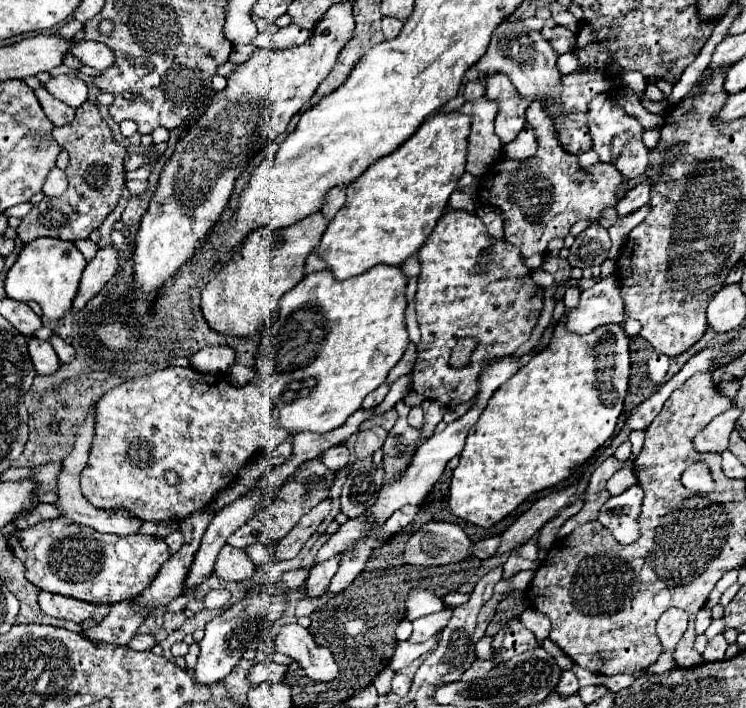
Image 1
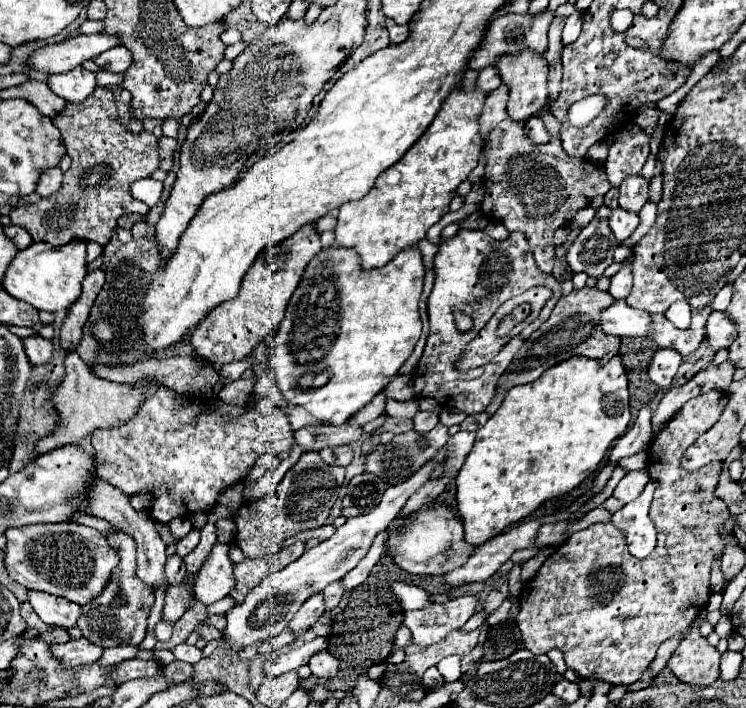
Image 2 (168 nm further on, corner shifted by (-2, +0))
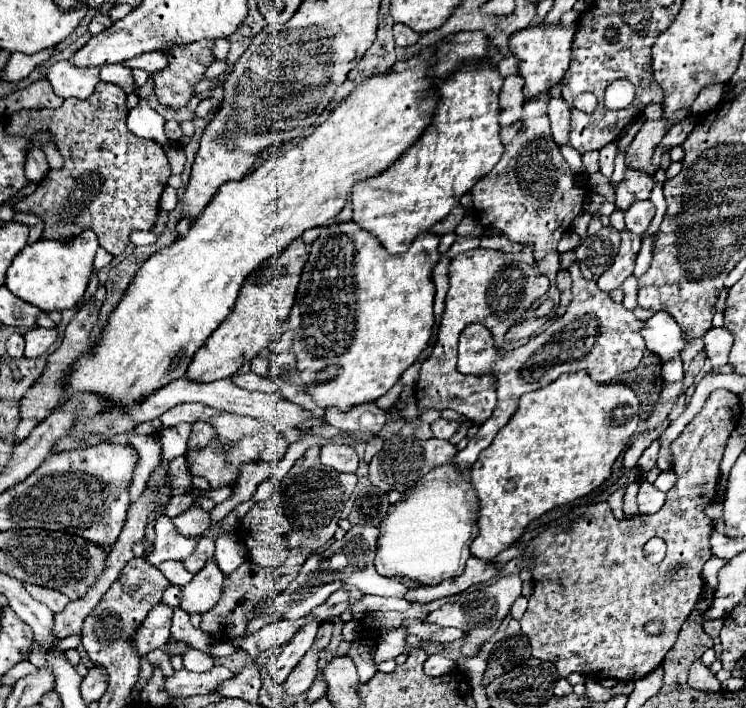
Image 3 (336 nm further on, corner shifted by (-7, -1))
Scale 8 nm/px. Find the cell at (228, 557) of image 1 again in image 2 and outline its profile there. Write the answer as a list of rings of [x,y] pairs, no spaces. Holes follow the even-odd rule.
[[[214,544],[210,556],[202,564],[196,584],[194,584],[194,598],[202,604],[214,604],[230,594],[234,588],[234,576],[232,576],[232,562],[228,558],[228,546],[226,544]]]

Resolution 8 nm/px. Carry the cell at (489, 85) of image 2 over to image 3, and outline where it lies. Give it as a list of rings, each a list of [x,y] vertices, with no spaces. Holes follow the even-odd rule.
[[[515,57],[501,59],[499,65],[497,65],[497,71],[499,71],[501,77],[509,77],[511,73],[517,73],[517,61],[515,61]]]

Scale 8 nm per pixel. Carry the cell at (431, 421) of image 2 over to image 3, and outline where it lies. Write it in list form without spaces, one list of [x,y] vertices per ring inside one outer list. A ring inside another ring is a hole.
[[[439,417],[435,423],[431,423],[433,437],[439,437],[439,439],[451,439],[451,435],[457,429],[459,429],[457,421],[449,421],[449,419],[443,419],[443,417]]]

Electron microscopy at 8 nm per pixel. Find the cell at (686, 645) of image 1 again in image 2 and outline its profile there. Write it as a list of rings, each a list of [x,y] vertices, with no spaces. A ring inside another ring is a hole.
[[[722,390],[700,394],[688,400],[680,408],[680,412],[676,412],[674,418],[666,422],[666,426],[656,434],[648,454],[648,472],[652,480],[658,482],[650,506],[650,520],[658,530],[658,544],[648,558],[634,558],[626,550],[626,536],[622,534],[622,530],[612,526],[612,522],[592,524],[582,532],[574,532],[570,540],[556,548],[550,558],[546,558],[536,576],[524,584],[518,602],[520,616],[516,616],[516,624],[522,632],[526,650],[530,650],[532,654],[546,654],[558,648],[564,654],[566,666],[574,670],[580,678],[602,680],[612,686],[628,686],[642,676],[664,640],[672,638],[676,632],[686,632],[686,638],[670,660],[676,678],[694,686],[710,686],[720,678],[720,652],[716,648],[710,648],[706,638],[698,634],[698,630],[694,628],[694,620],[700,610],[704,610],[710,598],[712,564],[716,556],[722,556],[724,552],[724,538],[720,536],[718,528],[730,518],[730,512],[720,498],[704,498],[714,496],[714,488],[722,472],[722,462],[710,462],[700,470],[688,472],[680,466],[680,460],[692,440],[702,436],[706,430],[710,430],[710,426],[714,426],[714,422],[718,422],[722,410],[726,408],[726,402],[728,394]]]

